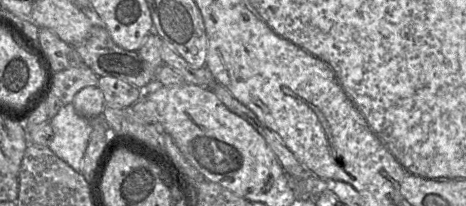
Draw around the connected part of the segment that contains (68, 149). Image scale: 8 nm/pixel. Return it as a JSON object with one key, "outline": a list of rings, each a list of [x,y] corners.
{"outline":[[[71,104],[62,107],[49,122],[53,136],[47,146],[57,157],[80,172],[89,137],[91,123],[76,112]]]}

